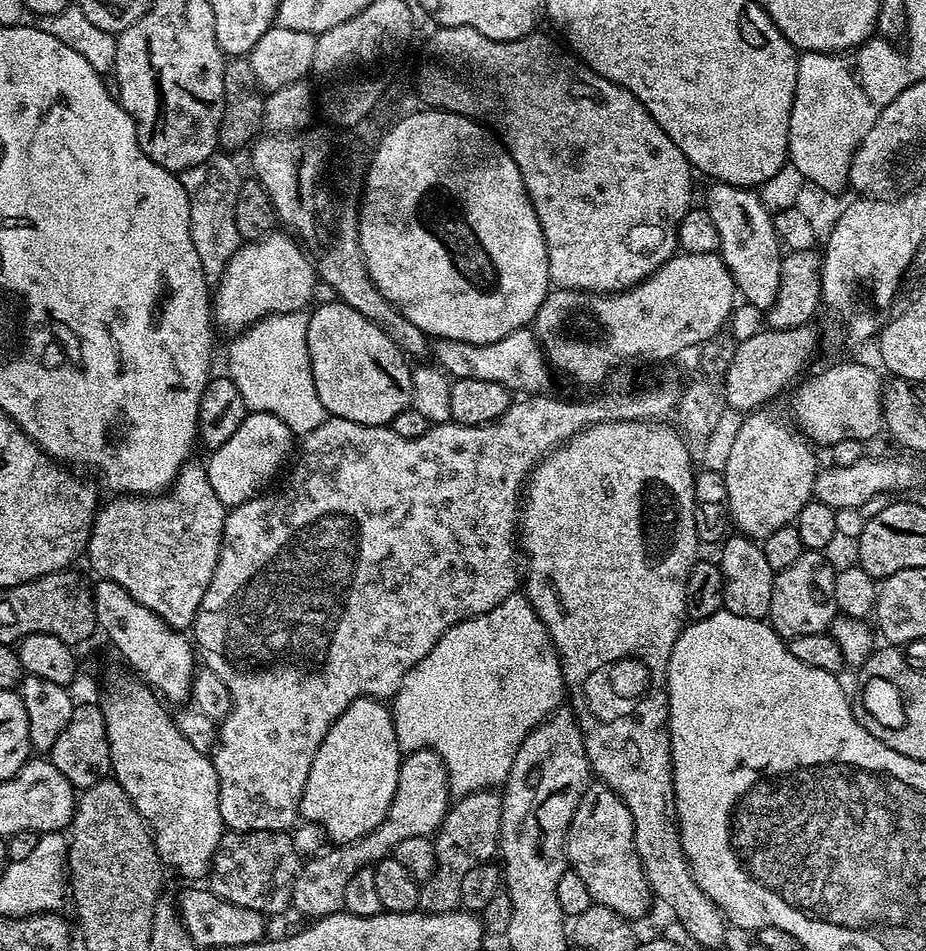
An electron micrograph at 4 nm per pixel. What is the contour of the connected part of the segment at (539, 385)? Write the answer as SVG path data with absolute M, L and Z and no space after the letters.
M531 327L514 330L514 334L506 334L506 338L498 338L498 342L489 344L436 338L431 341L430 356L449 377L458 380L498 382L516 394L536 394L547 389L544 387L548 384L550 364Z

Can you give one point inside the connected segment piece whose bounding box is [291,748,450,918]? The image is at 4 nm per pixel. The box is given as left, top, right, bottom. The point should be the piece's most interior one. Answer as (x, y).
(421, 800)

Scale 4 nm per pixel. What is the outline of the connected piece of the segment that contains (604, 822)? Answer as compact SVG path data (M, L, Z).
M592 782L584 789L568 827L566 855L571 871L576 872L578 878L582 878L582 883L585 884L586 890L590 890L590 898L595 903L606 906L633 922L639 921L639 916L646 915L648 907L654 904L652 887L648 884L634 846L634 822L630 818L630 810L626 810L626 802L622 802L622 798L614 794L610 786Z

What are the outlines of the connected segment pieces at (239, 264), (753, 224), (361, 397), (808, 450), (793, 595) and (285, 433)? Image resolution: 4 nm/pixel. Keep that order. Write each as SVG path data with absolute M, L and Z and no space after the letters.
M274 230L260 240L241 243L214 288L211 306L215 327L219 331L221 328L224 332L239 334L265 316L307 309L312 304L317 282L316 269L308 253L291 235Z
M719 182L711 186L713 188L708 192L706 210L718 229L719 254L734 278L737 293L742 297L743 303L769 310L778 298L779 270L782 259L782 243L780 237L776 235L773 213L768 211L753 189Z
M339 302L315 305L308 316L306 346L314 374L314 390L318 390L318 399L329 417L346 418L366 426L388 426L402 410L410 407L412 368L409 361L358 310Z
M757 410L745 415L723 470L731 523L737 533L757 542L763 542L767 536L774 534L774 530L793 523L802 506L806 506L806 502L813 499L816 491L817 449L803 432L789 424L771 416L768 410Z
M804 551L786 570L775 573L774 590L770 594L770 610L766 620L778 635L791 638L802 634L828 632L838 615L834 598L834 580L837 571L823 552Z
M249 412L242 426L238 426L238 430L234 430L234 434L227 442L222 442L222 446L211 449L209 456L212 457L206 460L208 481L214 494L218 494L218 502L231 510L261 495L273 483L271 480L279 474L280 467L287 462L292 440L294 433L288 429L286 422L282 422L282 418L274 418L274 414L265 412Z

